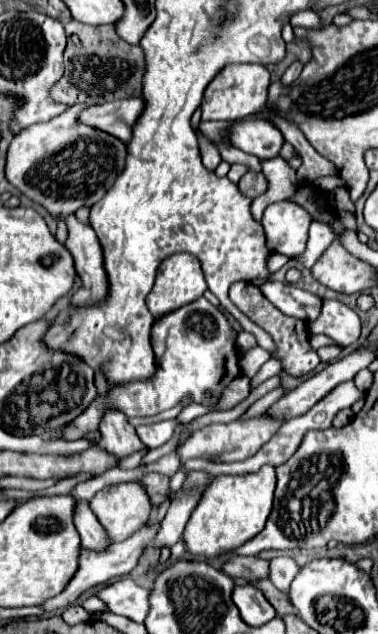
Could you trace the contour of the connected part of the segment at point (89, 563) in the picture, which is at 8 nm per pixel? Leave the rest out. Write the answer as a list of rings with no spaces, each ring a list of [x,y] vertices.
[[[159,522],[157,524],[151,524],[151,526],[149,524],[143,524],[143,528],[139,528],[137,532],[133,532],[127,540],[123,540],[119,544],[111,544],[111,548],[105,548],[101,552],[87,550],[87,548],[79,548],[79,564],[77,564],[75,576],[69,580],[69,584],[67,584],[67,588],[63,588],[63,592],[59,592],[55,598],[51,598],[51,600],[47,600],[43,604],[45,612],[63,610],[63,608],[71,606],[85,590],[95,588],[95,586],[101,586],[101,584],[107,584],[107,582],[111,582],[111,578],[115,580],[115,578],[121,578],[121,576],[129,574],[135,568],[135,564],[137,564],[143,548],[153,542],[157,530],[159,530]]]

